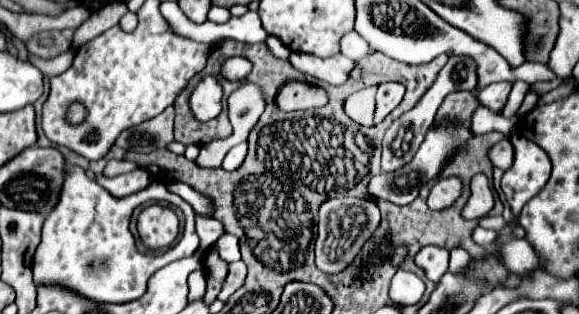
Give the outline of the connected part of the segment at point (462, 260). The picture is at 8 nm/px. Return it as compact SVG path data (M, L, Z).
M452 248L450 250L450 272L464 272L468 268L470 254L464 248Z

